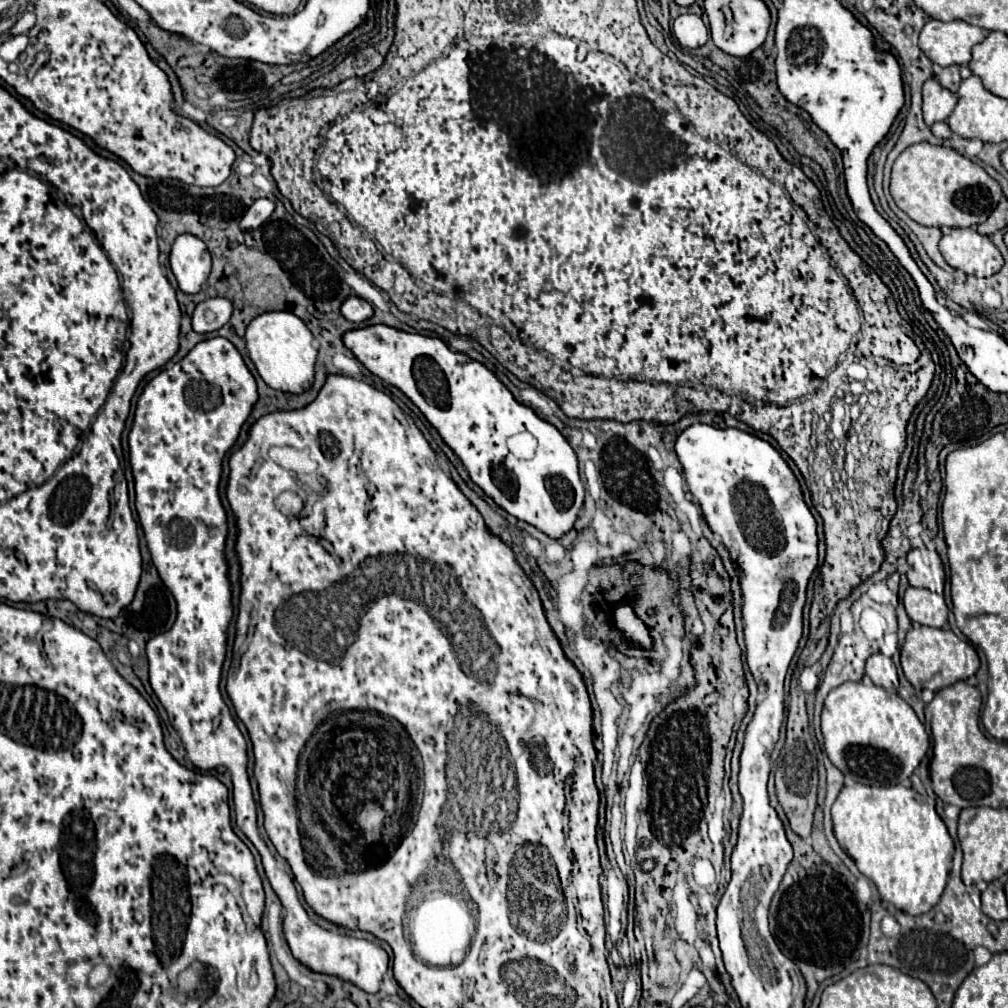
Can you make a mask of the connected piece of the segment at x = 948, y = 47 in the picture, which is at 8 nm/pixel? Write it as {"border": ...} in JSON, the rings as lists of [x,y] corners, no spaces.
{"border":[[[929,20],[919,34],[919,48],[931,62],[939,66],[959,66],[971,60],[971,48],[983,38],[985,34],[981,28],[963,20]]]}

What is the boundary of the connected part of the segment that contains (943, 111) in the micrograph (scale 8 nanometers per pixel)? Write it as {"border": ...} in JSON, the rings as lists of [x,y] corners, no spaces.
{"border":[[[935,78],[927,80],[923,86],[923,118],[927,126],[935,122],[945,122],[957,104],[957,96],[947,92]]]}

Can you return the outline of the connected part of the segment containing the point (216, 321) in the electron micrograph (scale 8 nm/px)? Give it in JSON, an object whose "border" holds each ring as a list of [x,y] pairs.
{"border":[[[209,298],[195,306],[193,330],[199,334],[215,332],[229,322],[231,312],[233,312],[233,304],[227,298]]]}

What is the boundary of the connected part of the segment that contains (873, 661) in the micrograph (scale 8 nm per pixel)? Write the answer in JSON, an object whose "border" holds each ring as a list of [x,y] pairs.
{"border":[[[875,652],[867,658],[867,666],[865,666],[865,674],[867,678],[885,688],[885,690],[891,690],[891,688],[897,688],[899,686],[899,680],[897,680],[897,668],[893,664],[891,658],[883,656],[881,652]]]}

